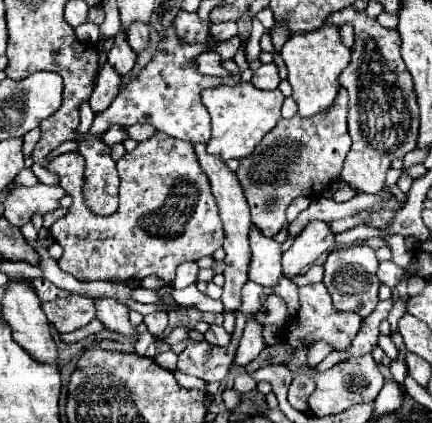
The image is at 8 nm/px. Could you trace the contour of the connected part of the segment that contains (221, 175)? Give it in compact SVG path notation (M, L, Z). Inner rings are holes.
M194 144L194 150L198 154L198 160L200 160L200 166L204 168L204 172L208 174L210 178L210 184L212 184L212 194L218 202L218 208L220 208L220 218L222 218L222 224L224 224L224 232L226 232L226 238L224 238L224 252L226 252L226 268L224 268L224 278L226 278L226 284L224 284L224 294L222 294L222 304L226 310L238 310L238 306L242 304L242 286L248 282L248 266L250 266L250 244L248 244L248 232L252 228L252 220L250 220L250 210L248 210L248 204L246 204L246 198L244 198L244 192L240 188L240 182L236 178L234 172L228 170L228 166L224 164L224 160L212 156L206 152L206 144Z

